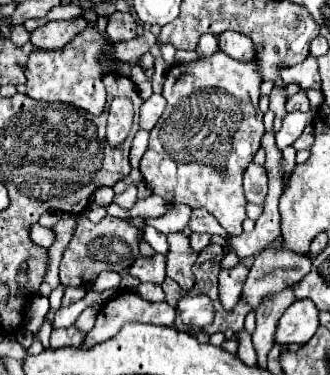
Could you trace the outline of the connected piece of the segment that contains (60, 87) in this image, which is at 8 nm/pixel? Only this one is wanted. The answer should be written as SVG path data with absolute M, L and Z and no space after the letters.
M85 27L63 49L55 49L55 51L33 49L25 67L27 95L33 99L69 103L93 115L103 113L107 99L105 99L105 85L101 81L103 73L99 67L101 47L103 47L103 37L99 35L99 31L95 27Z

